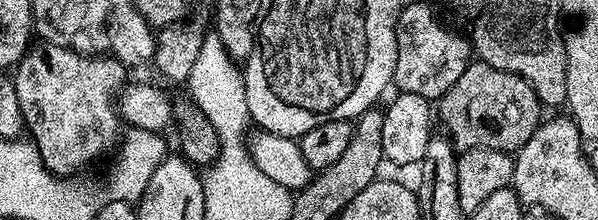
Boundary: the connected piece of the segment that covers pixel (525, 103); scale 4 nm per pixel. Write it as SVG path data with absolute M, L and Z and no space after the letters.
M483 62L469 63L462 76L438 100L439 119L440 116L444 119L447 133L460 150L497 148L500 152L515 153L540 128L540 110L541 100L529 80Z

